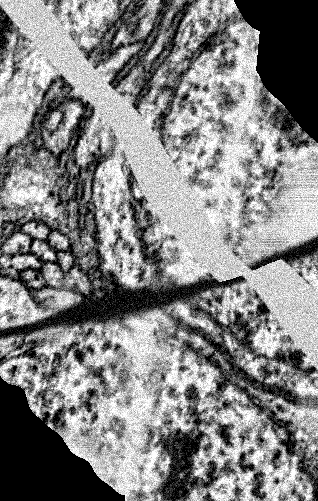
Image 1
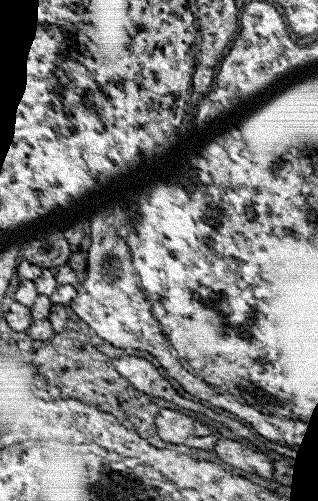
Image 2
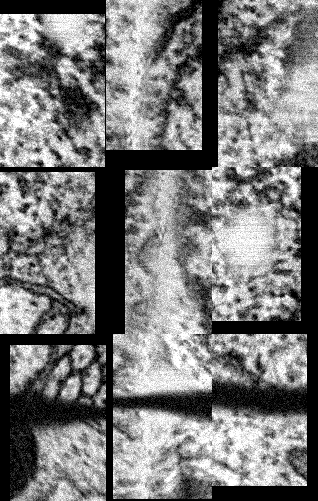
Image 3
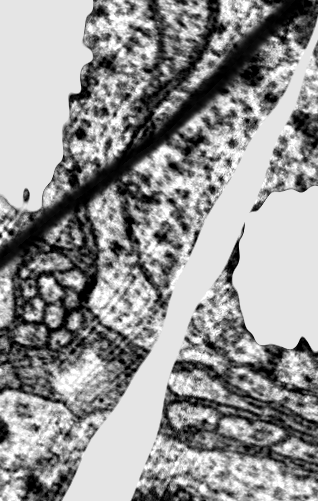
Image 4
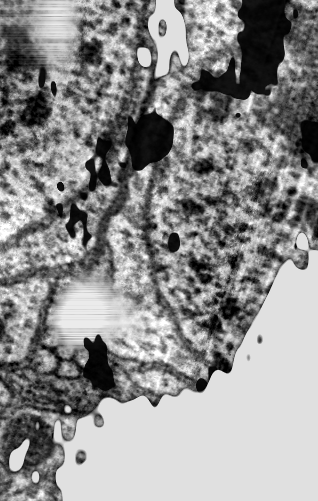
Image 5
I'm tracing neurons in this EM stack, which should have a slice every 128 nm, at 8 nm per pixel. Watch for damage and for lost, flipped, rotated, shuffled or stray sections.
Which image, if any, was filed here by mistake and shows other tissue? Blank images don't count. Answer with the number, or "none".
none

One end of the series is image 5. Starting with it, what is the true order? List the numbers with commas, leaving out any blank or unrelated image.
5, 2, 4, 1, 3

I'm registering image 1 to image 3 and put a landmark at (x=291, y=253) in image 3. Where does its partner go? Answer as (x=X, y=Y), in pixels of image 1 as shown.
(x=281, y=168)

